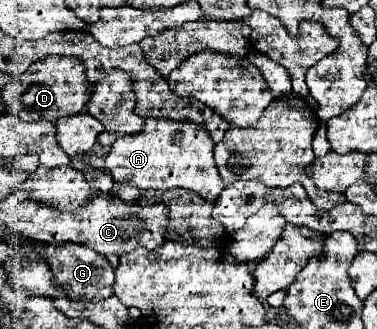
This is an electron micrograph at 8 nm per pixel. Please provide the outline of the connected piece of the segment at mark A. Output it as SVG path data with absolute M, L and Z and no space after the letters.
M147 117L143 131L115 139L109 155L105 157L105 169L111 171L115 183L133 183L139 189L157 191L183 187L195 191L207 201L217 201L219 193L225 189L225 183L213 161L213 145L215 143L211 135L205 133L205 127L189 119L173 121L163 117Z

